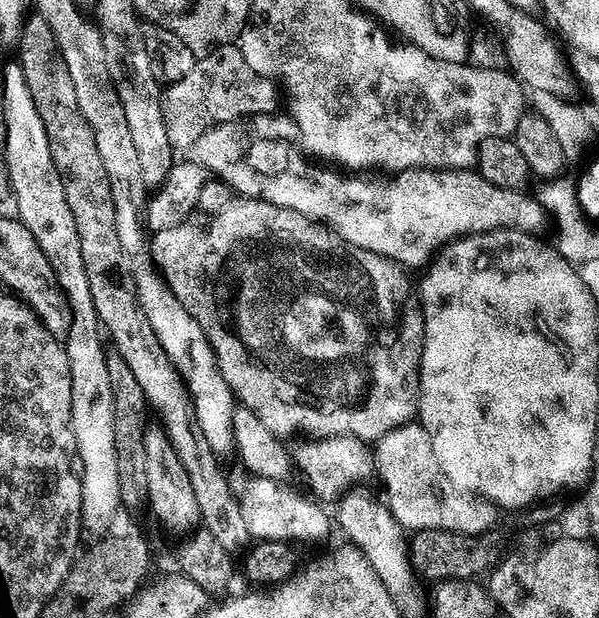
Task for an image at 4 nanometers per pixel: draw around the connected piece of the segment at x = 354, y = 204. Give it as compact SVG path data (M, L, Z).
M269 114L249 117L246 120L238 120L232 123L222 123L212 130L208 130L200 138L196 138L196 142L188 149L188 156L191 161L198 163L202 167L209 169L214 174L224 174L224 179L234 188L235 193L239 197L247 200L263 200L264 202L272 202L278 206L291 208L300 214L309 216L312 220L317 220L329 226L341 239L351 243L354 247L367 247L372 252L376 252L381 256L392 257L401 264L405 264L409 269L419 270L425 269L430 261L438 254L438 249L446 247L447 244L458 239L459 236L471 236L472 234L480 234L481 232L491 232L492 230L500 230L501 228L515 228L521 232L529 232L531 234L541 233L541 228L546 224L548 212L542 207L533 195L525 196L525 191L517 188L498 188L484 179L477 170L439 170L436 168L413 168L407 172L395 172L387 175L386 180L366 180L362 174L343 174L341 171L335 170L330 166L323 166L318 162L311 162L303 152L303 149L294 141L298 136L298 125L286 114Z

